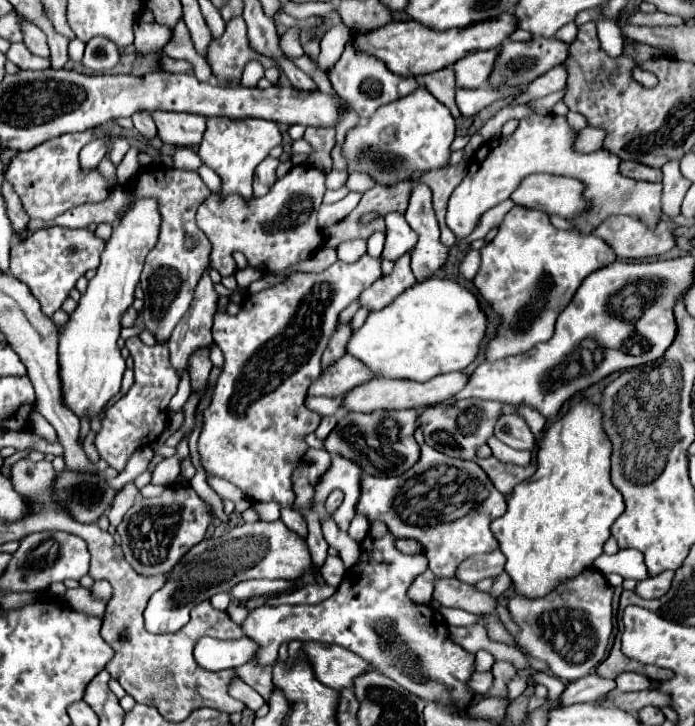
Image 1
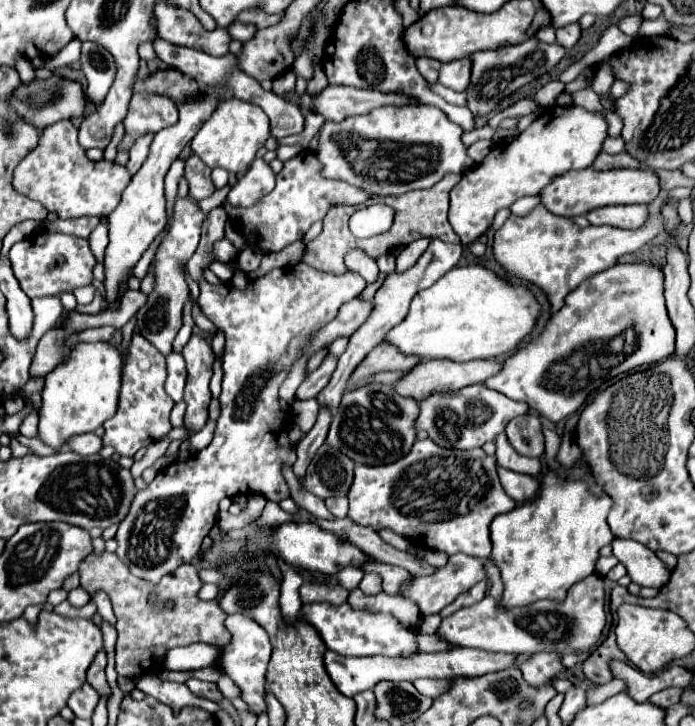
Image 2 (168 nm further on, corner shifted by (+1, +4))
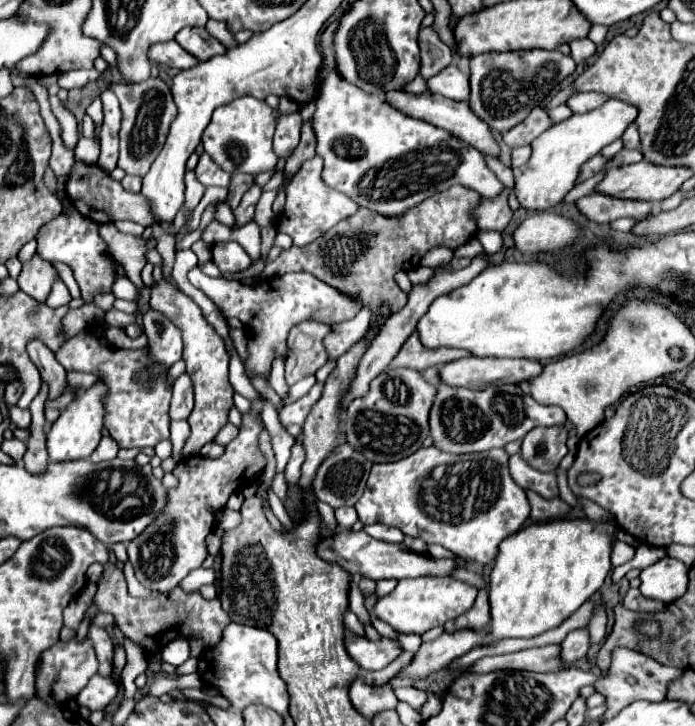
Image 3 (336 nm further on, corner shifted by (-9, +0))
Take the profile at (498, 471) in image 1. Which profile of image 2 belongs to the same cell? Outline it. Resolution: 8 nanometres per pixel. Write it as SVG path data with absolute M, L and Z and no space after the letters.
M497 465L497 473L499 473L499 481L505 489L505 493L515 499L517 503L523 503L527 499L533 499L533 495L537 493L537 485L539 485L539 477L533 475L521 475L521 473L513 473L513 471L505 471L505 467Z

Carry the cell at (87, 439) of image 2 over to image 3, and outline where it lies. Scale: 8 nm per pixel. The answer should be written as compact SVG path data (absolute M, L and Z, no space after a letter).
M105 435L105 437L101 437L101 441L99 441L97 449L91 453L89 461L91 461L91 463L111 461L111 459L115 459L115 457L117 457L117 451L119 451L119 445L117 445L109 435Z

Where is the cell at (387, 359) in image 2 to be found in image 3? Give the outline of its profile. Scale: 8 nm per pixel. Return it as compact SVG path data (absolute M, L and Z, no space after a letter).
M417 331L405 341L405 345L401 347L401 351L397 353L397 357L391 361L389 367L409 367L415 371L425 371L427 367L435 367L435 365L443 365L449 361L455 361L459 357L467 357L471 355L469 351L459 351L459 349L449 349L449 347L439 347L439 349L427 349L423 347L423 343L419 343L419 335Z

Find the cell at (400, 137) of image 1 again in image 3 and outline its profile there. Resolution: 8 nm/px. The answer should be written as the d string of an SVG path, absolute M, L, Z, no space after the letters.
M337 69L327 75L327 81L323 81L315 105L317 109L313 113L313 131L317 137L317 155L323 159L323 181L327 187L333 187L335 191L355 199L355 203L361 207L367 207L385 217L399 217L427 197L453 185L469 187L485 199L493 199L499 195L499 191L505 189L495 173L487 167L485 155L475 151L475 147L459 141L451 133L431 123L399 113L399 109L387 103L385 93L369 95L363 89L347 83Z

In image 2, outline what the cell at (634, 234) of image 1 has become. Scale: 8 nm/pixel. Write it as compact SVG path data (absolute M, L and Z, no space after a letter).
M615 205L615 207L601 207L589 211L585 217L591 225L637 229L645 225L645 219L649 219L649 209L647 205Z

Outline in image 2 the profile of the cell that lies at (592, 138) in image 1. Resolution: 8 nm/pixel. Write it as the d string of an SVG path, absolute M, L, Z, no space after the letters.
M607 135L607 137L605 137L605 143L603 143L603 151L615 155L615 153L621 153L621 151L623 151L623 145L625 145L625 143L623 143L621 137L611 137L611 135Z

